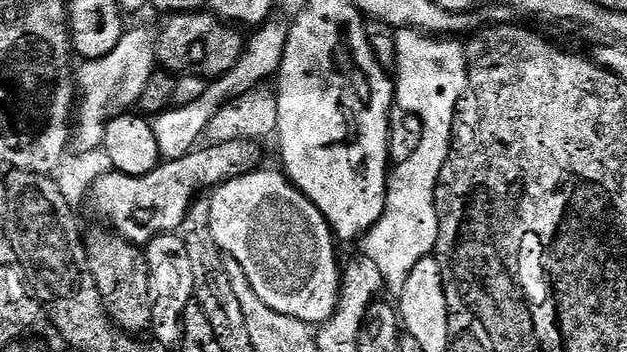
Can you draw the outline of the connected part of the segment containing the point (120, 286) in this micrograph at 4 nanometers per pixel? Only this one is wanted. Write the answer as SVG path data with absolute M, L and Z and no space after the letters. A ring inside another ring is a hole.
M99 230L86 239L86 246L95 246L95 250L87 250L87 254L95 254L95 275L93 280L101 284L101 296L111 296L111 302L119 302L117 306L123 306L117 314L117 320L121 324L127 324L127 329L133 328L133 336L139 336L144 330L150 331L151 324L151 293L149 292L149 268L147 267L147 255L138 245L127 242L123 237L114 233ZM135 300L137 306L129 306L127 302Z

